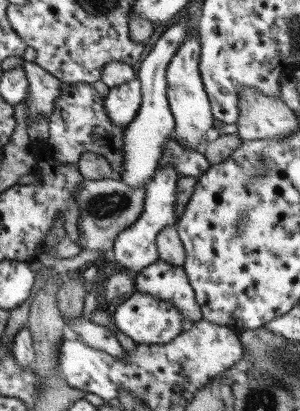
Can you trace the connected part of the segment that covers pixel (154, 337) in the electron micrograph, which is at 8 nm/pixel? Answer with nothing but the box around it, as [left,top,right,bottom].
[111,291,183,344]

